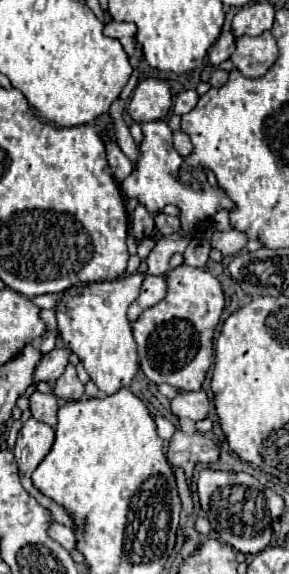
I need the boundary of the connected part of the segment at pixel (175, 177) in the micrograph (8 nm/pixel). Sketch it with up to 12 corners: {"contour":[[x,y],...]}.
{"contour":[[143,123],[139,163],[121,183],[149,213],[173,203],[191,230],[235,203]]}

